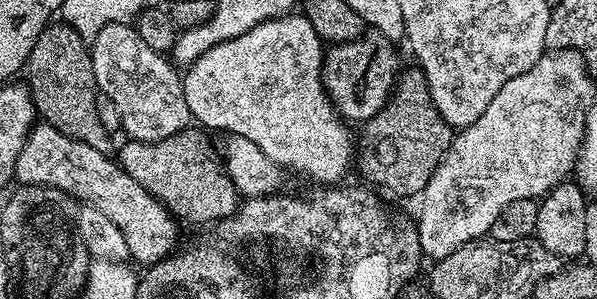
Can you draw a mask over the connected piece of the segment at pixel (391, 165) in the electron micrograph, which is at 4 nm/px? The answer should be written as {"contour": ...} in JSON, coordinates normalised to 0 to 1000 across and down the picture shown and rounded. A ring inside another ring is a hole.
{"contour":[[[677,231],[662,264],[655,328],[631,388],[606,411],[608,452],[598,462],[598,569],[621,609],[643,622],[655,649],[707,652],[737,535],[755,488],[759,425],[732,375],[712,241]]]}

